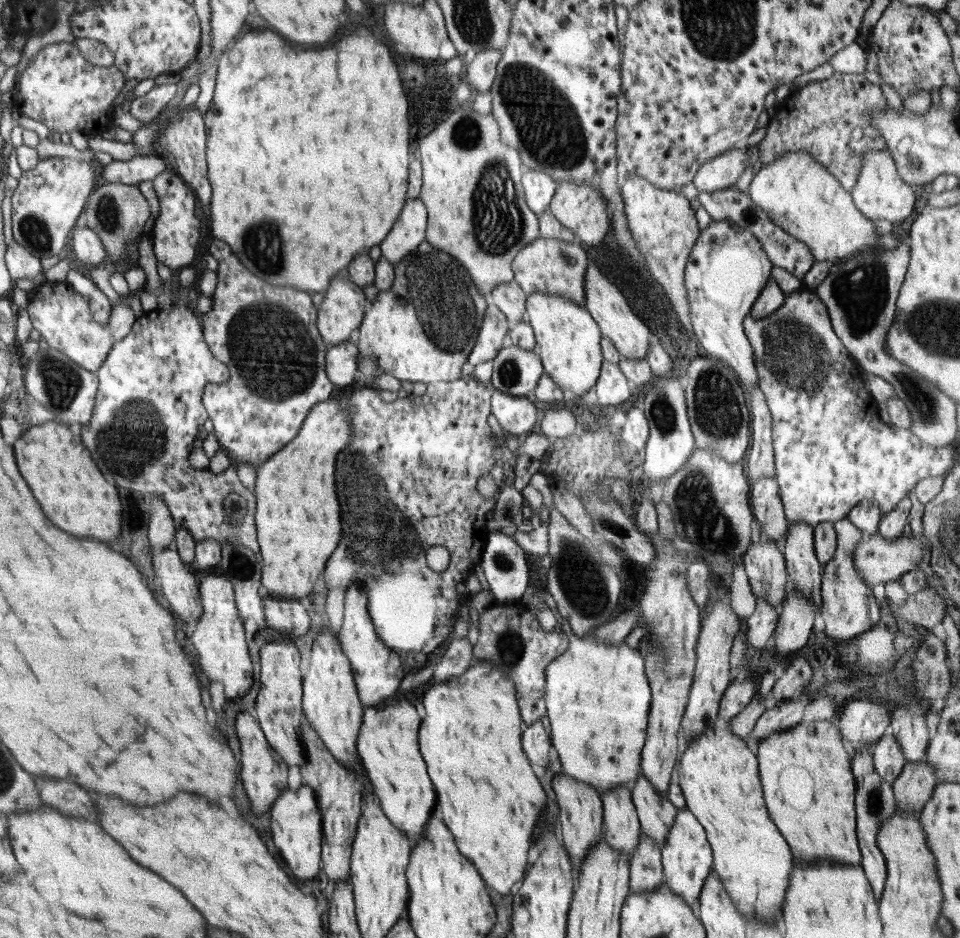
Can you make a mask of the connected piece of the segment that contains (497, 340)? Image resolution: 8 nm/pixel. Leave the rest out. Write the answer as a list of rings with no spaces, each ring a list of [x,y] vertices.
[[[488,301],[483,313],[483,323],[479,327],[477,341],[468,355],[467,362],[462,367],[462,374],[465,378],[472,377],[476,364],[494,360],[503,347],[506,332],[508,332],[506,315]]]

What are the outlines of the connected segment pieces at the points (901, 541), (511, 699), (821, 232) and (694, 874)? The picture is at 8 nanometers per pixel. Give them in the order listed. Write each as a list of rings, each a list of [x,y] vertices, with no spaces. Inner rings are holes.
[[[877,533],[876,535],[866,536],[858,543],[858,547],[854,549],[852,562],[854,562],[856,572],[864,580],[864,584],[872,588],[881,582],[898,581],[908,571],[918,569],[918,563],[921,560],[930,560],[929,544],[924,536],[912,538],[910,534],[909,536],[902,535],[896,540],[888,540]]]
[[[475,660],[466,672],[452,677],[446,682],[435,682],[426,691],[422,702],[424,708],[426,708],[426,716],[421,720],[418,733],[419,749],[427,764],[429,778],[432,785],[434,785],[436,794],[438,794],[438,802],[442,806],[442,810],[437,812],[438,818],[442,819],[442,822],[450,829],[450,832],[454,835],[458,850],[474,864],[476,870],[478,870],[480,876],[484,879],[486,886],[500,895],[509,894],[510,890],[514,888],[514,884],[524,878],[524,870],[526,870],[526,864],[528,864],[528,848],[530,848],[532,832],[534,832],[534,826],[536,826],[536,820],[538,820],[540,812],[546,808],[546,792],[542,790],[538,778],[534,776],[534,772],[530,768],[530,762],[528,762],[528,758],[526,758],[526,754],[522,750],[522,744],[520,744],[520,734],[522,734],[524,722],[520,720],[521,714],[516,702],[517,696],[514,683],[488,661]]]
[[[808,152],[786,153],[782,160],[762,166],[748,194],[776,226],[807,244],[815,262],[848,260],[881,238],[874,223],[858,210],[851,193]]]
[[[687,808],[678,810],[669,830],[666,844],[661,848],[663,882],[675,895],[680,896],[690,906],[699,900],[700,891],[706,877],[713,869],[713,850],[700,821]]]

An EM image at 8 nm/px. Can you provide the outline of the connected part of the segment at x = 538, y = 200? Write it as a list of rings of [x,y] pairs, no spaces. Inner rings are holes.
[[[528,170],[522,176],[522,184],[526,190],[526,204],[532,212],[542,214],[550,210],[549,206],[557,187],[557,182],[546,172]]]

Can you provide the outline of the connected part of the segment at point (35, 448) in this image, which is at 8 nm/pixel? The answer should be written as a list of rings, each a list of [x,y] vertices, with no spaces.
[[[58,420],[34,426],[14,444],[14,452],[18,452],[18,468],[22,468],[22,476],[30,480],[34,496],[38,496],[38,502],[46,508],[46,516],[50,516],[58,528],[74,532],[76,536],[110,540],[108,546],[122,535],[122,504],[118,490],[102,476],[90,450],[84,448],[80,436],[74,436],[68,426]]]

